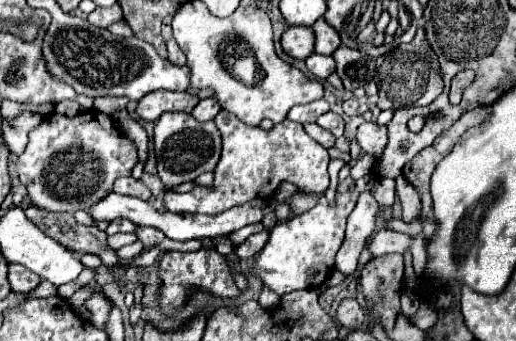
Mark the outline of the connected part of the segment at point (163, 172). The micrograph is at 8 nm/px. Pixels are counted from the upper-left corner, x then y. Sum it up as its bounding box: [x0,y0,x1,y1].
[154,113,220,191]

